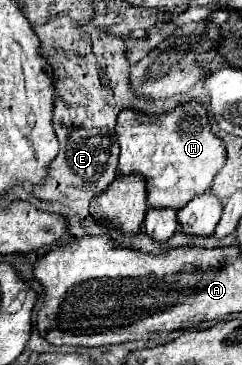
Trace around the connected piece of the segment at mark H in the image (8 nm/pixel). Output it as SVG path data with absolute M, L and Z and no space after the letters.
M198 100L178 104L174 110L156 118L134 108L124 108L118 114L116 136L120 144L118 172L138 172L146 178L148 206L184 208L190 198L212 186L214 176L226 162L224 140L212 132L208 112Z

